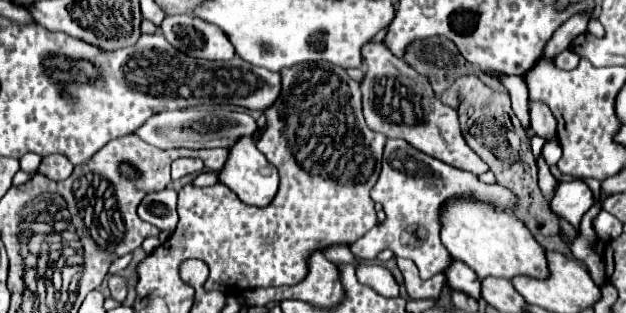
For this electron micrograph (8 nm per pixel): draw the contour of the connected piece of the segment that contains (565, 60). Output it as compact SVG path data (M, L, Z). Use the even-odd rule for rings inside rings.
M567 49L565 53L559 53L559 55L555 57L555 65L561 67L561 69L575 69L577 63L579 63L579 59L575 57L575 53L573 53L571 49Z

